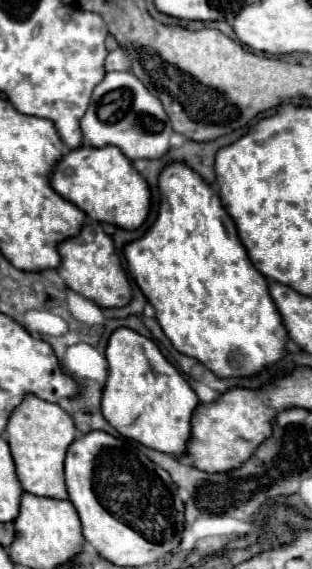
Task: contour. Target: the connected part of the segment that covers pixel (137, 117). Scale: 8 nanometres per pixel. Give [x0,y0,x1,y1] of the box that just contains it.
[81,72,173,160]

